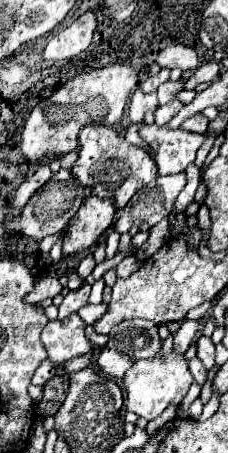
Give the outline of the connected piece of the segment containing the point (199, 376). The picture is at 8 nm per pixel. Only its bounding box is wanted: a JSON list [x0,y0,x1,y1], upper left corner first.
[189,358,207,386]

